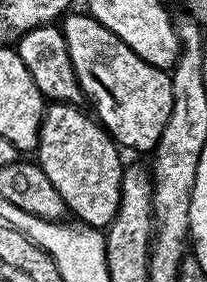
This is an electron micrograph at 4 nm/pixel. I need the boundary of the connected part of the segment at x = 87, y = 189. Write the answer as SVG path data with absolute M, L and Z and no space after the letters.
M56 102L43 110L36 162L66 202L67 212L75 215L75 220L88 227L105 229L116 217L120 205L124 160L118 156L120 148L106 128L82 110L81 106Z

